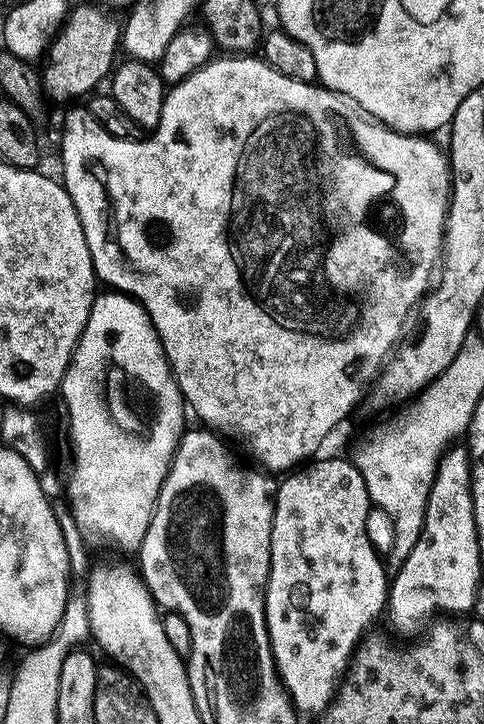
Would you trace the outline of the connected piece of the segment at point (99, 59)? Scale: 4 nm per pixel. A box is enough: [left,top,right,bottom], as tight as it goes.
[42,8,122,100]

